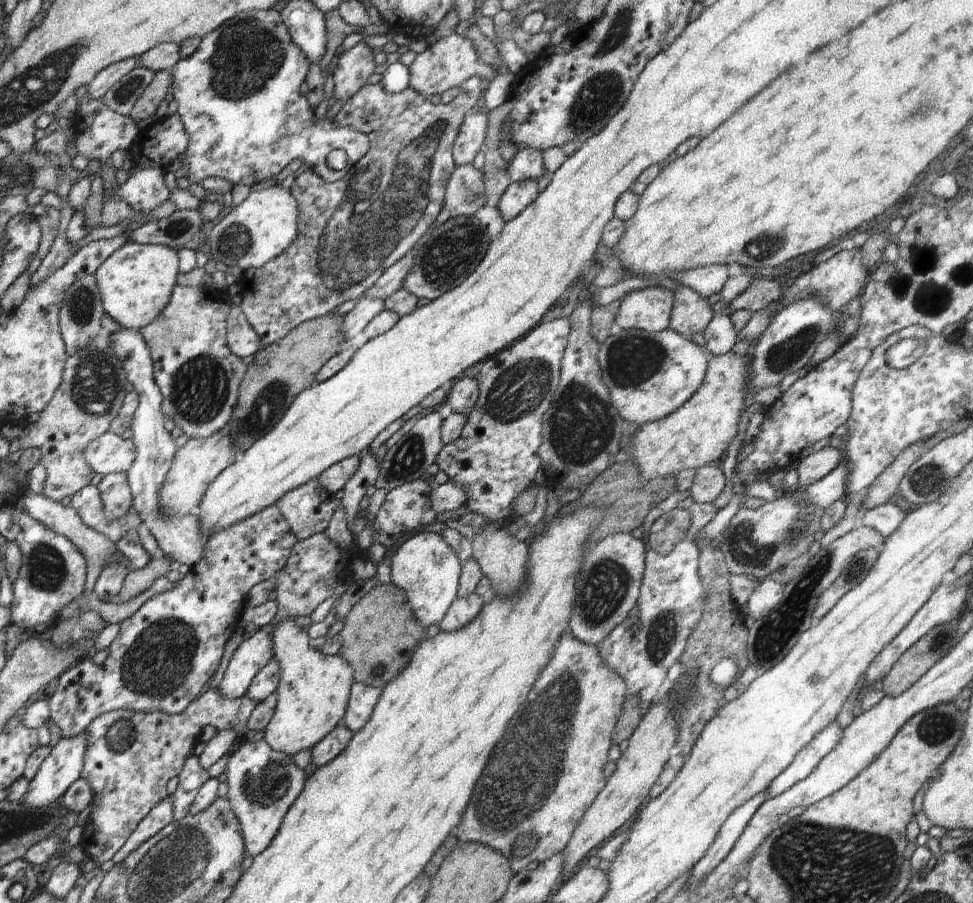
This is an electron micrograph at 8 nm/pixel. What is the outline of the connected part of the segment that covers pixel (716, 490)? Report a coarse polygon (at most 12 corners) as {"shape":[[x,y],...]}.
{"shape":[[710,464],[696,469],[690,496],[694,502],[713,504],[726,478]]}

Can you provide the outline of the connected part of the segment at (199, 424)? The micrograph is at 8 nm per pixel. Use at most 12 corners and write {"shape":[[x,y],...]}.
{"shape":[[214,286],[172,288],[138,332],[162,414],[226,429],[247,366]]}

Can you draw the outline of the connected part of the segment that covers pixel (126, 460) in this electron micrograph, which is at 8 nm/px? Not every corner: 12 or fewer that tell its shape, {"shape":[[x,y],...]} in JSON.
{"shape":[[112,431],[84,450],[94,474],[127,473],[136,458],[131,439]]}

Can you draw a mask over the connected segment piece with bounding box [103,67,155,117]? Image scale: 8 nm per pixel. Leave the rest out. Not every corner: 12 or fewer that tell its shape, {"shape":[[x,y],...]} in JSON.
{"shape":[[136,67],[103,96],[104,104],[129,116],[155,73]]}

